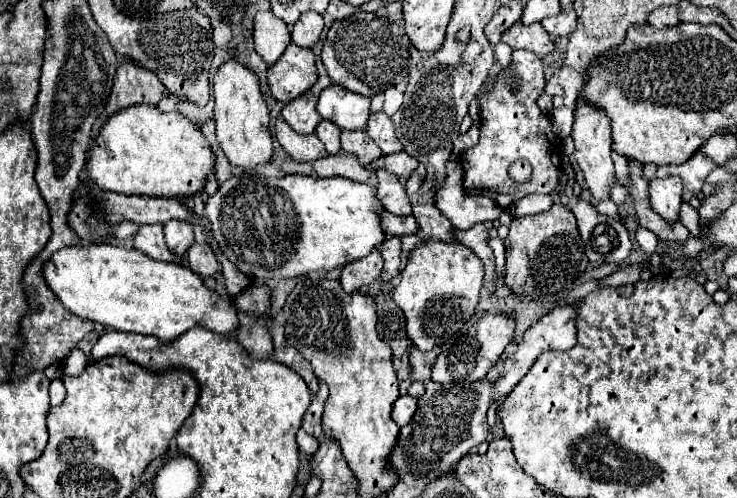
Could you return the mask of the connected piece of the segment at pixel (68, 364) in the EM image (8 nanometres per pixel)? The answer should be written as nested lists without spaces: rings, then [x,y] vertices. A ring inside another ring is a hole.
[[[75,349],[75,351],[71,351],[71,355],[67,355],[67,359],[63,359],[61,365],[67,375],[79,375],[83,371],[83,367],[87,365],[87,357],[83,355],[83,351]]]

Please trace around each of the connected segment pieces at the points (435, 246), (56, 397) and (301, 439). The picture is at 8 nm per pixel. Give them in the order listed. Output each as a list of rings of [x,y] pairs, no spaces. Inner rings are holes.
[[[423,241],[417,243],[401,271],[401,283],[393,293],[395,303],[405,313],[407,337],[421,351],[445,343],[473,315],[479,291],[483,287],[483,263],[477,255],[457,241]]]
[[[61,379],[51,381],[51,405],[59,405],[65,399],[65,387]]]
[[[303,429],[297,433],[297,445],[299,445],[299,451],[307,453],[309,457],[311,457],[311,455],[315,455],[315,451],[319,449],[319,441],[317,441],[315,437],[307,435]]]

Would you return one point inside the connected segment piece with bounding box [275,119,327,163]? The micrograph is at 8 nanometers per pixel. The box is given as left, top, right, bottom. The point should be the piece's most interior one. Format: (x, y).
(299, 147)

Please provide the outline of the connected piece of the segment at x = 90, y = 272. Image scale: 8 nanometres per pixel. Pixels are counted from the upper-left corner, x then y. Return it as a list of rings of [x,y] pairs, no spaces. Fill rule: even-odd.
[[[109,243],[63,247],[55,255],[51,255],[51,261],[43,263],[43,279],[47,287],[55,293],[55,297],[59,297],[65,309],[69,309],[81,319],[101,323],[107,329],[153,335],[163,343],[173,341],[175,337],[193,327],[211,329],[223,335],[237,329],[237,309],[229,299],[223,299],[215,291],[207,289],[201,277],[195,275],[191,269],[181,267],[177,263],[155,261],[137,249],[113,247]]]

